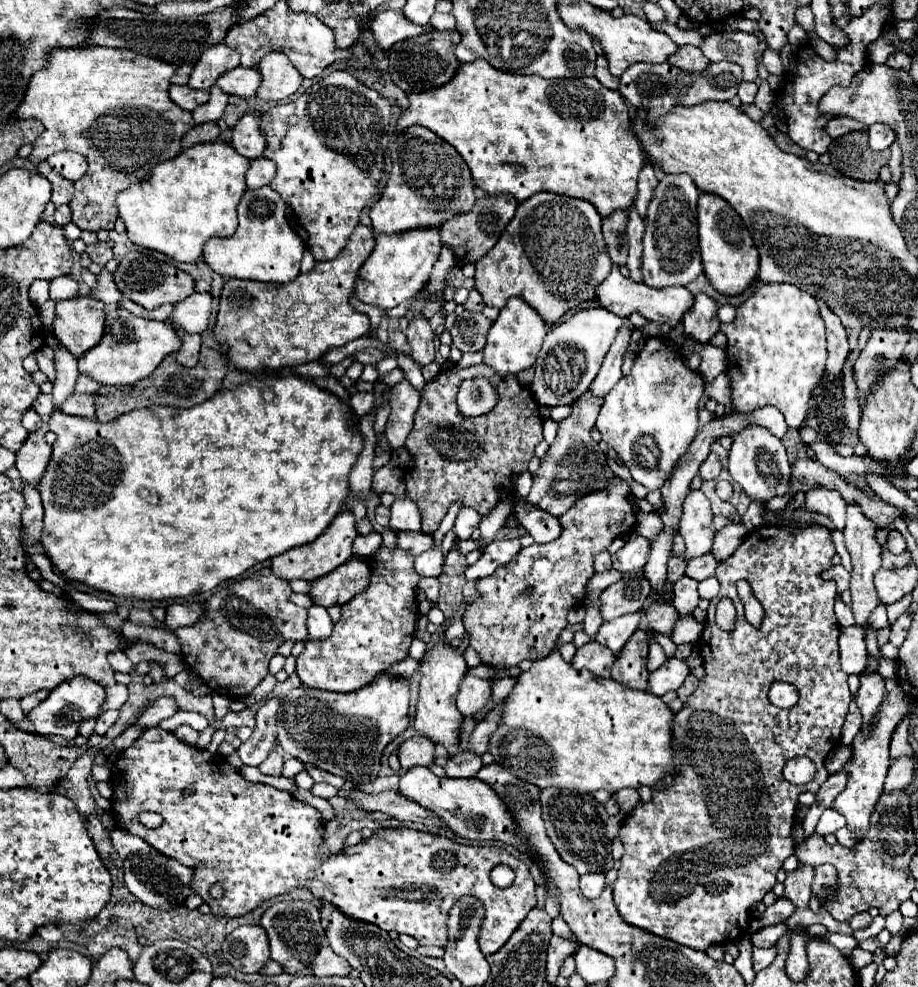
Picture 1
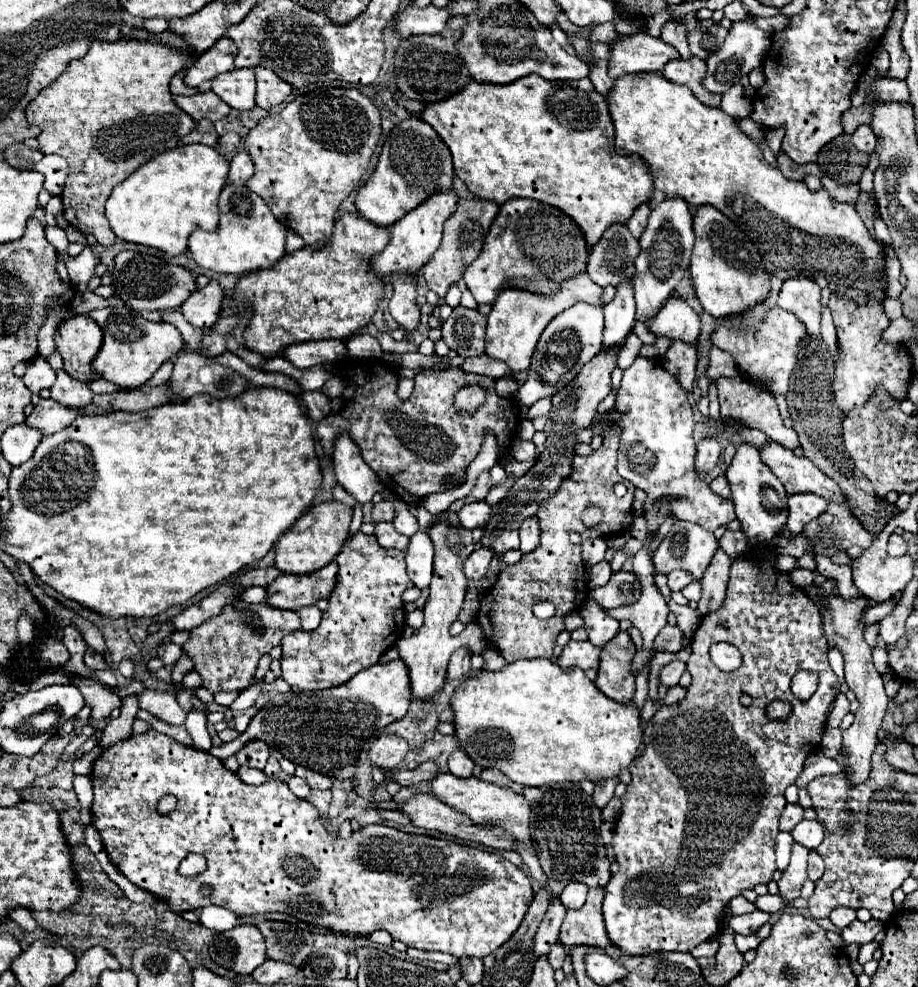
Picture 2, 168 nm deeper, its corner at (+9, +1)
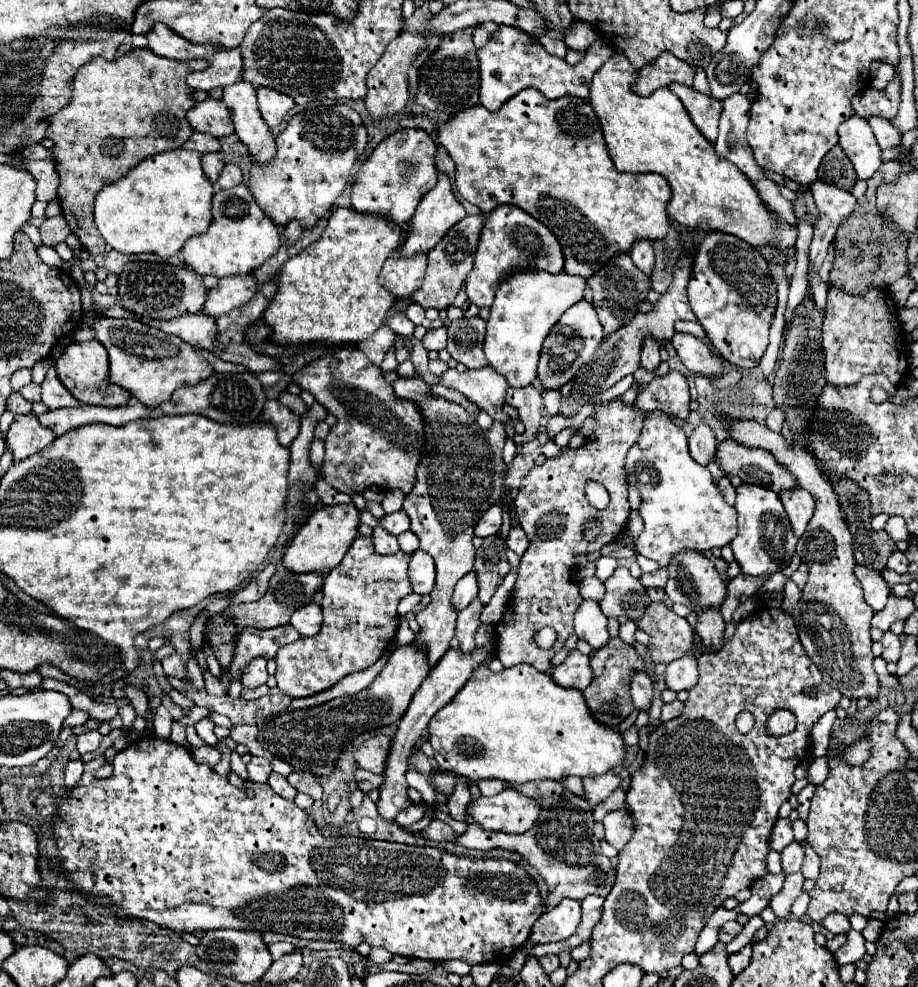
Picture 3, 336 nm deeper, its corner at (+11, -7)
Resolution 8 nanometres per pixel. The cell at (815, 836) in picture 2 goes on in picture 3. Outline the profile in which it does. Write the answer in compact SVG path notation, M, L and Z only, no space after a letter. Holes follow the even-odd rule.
M792 841L784 851L782 851L782 873L790 875L800 871L804 859L804 847L798 841Z

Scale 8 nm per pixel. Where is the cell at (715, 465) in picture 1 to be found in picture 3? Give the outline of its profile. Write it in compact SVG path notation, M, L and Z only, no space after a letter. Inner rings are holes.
M698 425L688 439L690 457L700 465L708 465L714 459L716 445L716 437L708 425Z

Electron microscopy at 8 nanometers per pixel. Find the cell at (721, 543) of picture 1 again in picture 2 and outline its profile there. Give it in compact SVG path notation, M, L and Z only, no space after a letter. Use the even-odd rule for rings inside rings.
M722 547L716 549L710 565L706 567L702 575L702 599L698 601L698 611L702 615L712 613L714 609L720 609L724 595L726 595L726 583L730 573L732 559L722 551Z

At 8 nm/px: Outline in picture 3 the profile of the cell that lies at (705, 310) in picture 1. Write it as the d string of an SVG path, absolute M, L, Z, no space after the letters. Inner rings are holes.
M670 371L662 377L654 377L638 395L636 405L642 411L662 411L670 417L686 419L690 409L690 393L686 377L678 371Z

